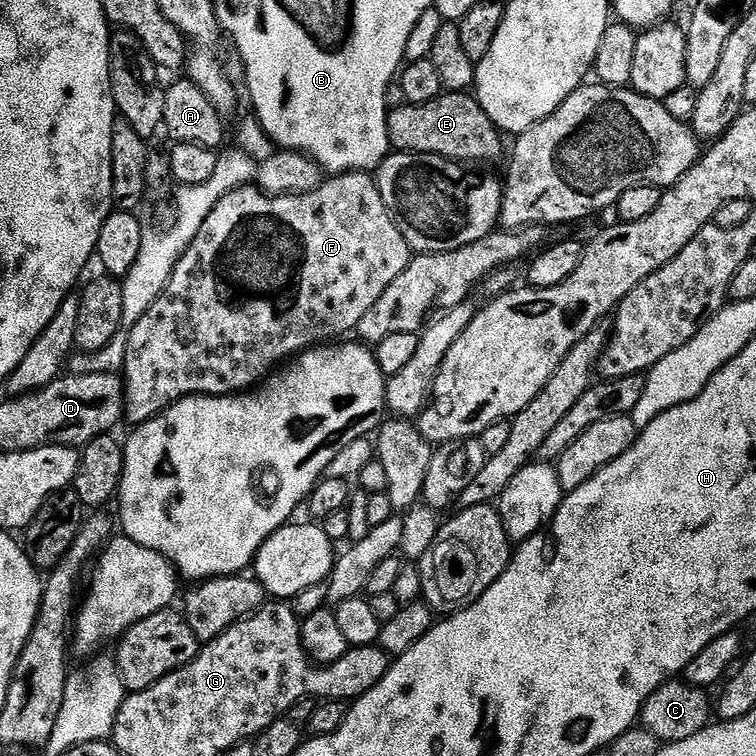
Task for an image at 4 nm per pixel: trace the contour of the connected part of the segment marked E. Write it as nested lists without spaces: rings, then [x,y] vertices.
[[[444,92],[436,100],[425,104],[401,103],[401,108],[393,107],[388,114],[388,143],[397,152],[417,152],[418,154],[434,154],[456,164],[471,166],[471,164],[492,164],[500,155],[505,155],[505,137],[496,123],[482,110],[475,95],[468,92]]]

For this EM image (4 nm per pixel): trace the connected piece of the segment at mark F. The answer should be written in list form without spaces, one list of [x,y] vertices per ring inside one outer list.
[[[341,172],[328,178],[325,184],[324,181],[317,183],[314,191],[297,196],[269,196],[259,186],[247,186],[228,192],[226,198],[222,198],[222,202],[218,202],[218,206],[210,210],[210,218],[202,222],[202,230],[198,230],[194,242],[190,242],[182,258],[174,266],[166,290],[128,332],[128,346],[122,369],[126,397],[124,420],[132,426],[144,424],[172,404],[185,400],[187,396],[231,396],[243,393],[259,385],[273,369],[283,365],[289,358],[306,352],[313,346],[347,337],[344,336],[347,332],[355,333],[362,318],[366,318],[366,310],[370,310],[370,306],[374,306],[374,302],[382,298],[386,286],[390,286],[390,282],[394,282],[394,278],[398,278],[398,274],[406,270],[413,255],[402,230],[398,230],[390,210],[386,210],[386,202],[382,202],[375,175],[366,172]]]

